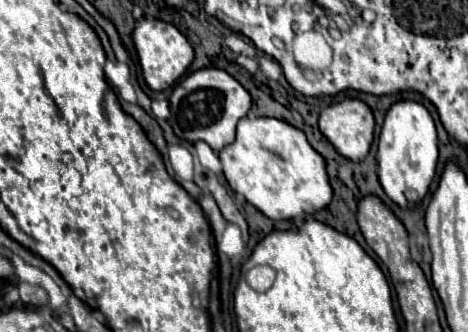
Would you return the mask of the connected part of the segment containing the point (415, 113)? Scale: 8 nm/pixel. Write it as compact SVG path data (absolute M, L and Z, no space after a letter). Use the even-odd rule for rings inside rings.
M401 99L389 107L379 137L377 157L379 181L399 207L411 207L427 195L437 167L437 129L423 103Z

